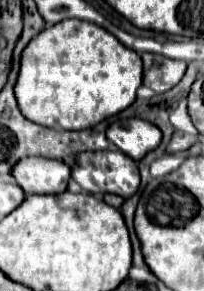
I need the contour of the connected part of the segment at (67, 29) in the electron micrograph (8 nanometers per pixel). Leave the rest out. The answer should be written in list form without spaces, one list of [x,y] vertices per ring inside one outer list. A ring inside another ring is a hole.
[[[66,19],[40,31],[22,51],[16,99],[26,119],[66,131],[82,131],[124,111],[142,85],[140,55],[124,47],[104,27],[80,19]]]

